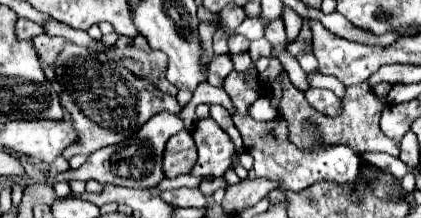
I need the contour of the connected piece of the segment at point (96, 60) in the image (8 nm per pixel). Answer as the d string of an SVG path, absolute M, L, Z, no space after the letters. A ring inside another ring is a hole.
M67 42L57 58L55 72L61 72L57 74L57 80L63 86L61 104L69 110L71 122L79 134L79 140L63 152L65 158L73 158L75 154L89 156L99 148L123 142L133 136L153 114L181 112L181 106L173 96L163 94L151 82L133 76L121 62L103 52L95 54L89 48Z

